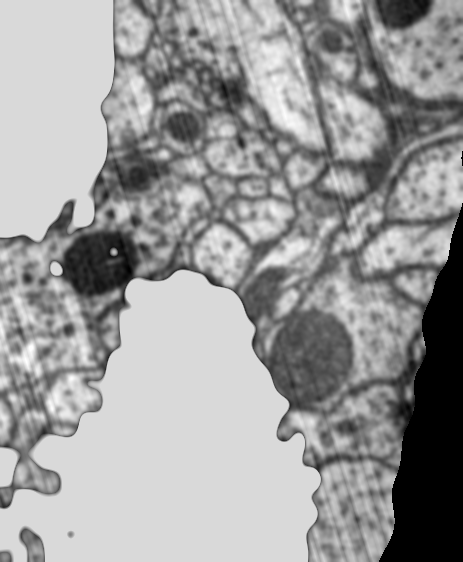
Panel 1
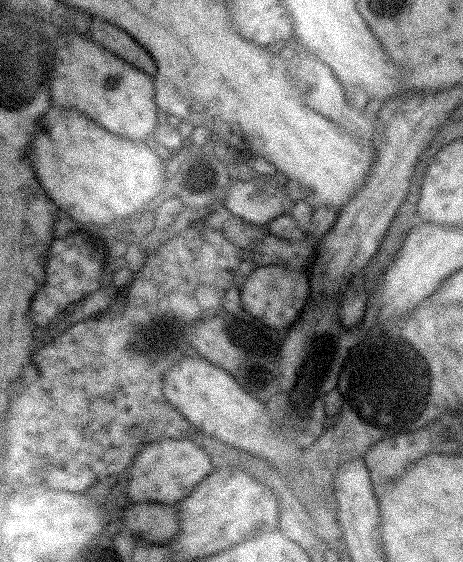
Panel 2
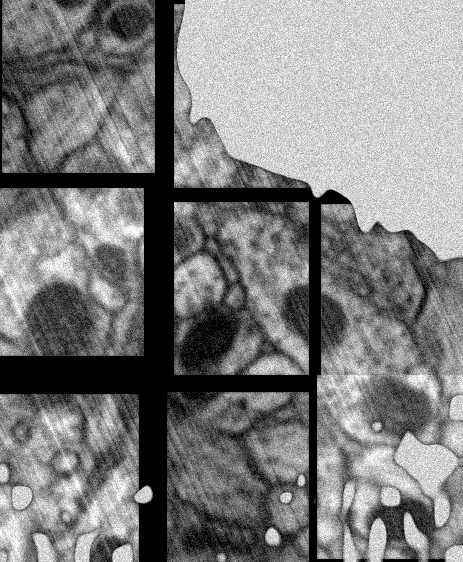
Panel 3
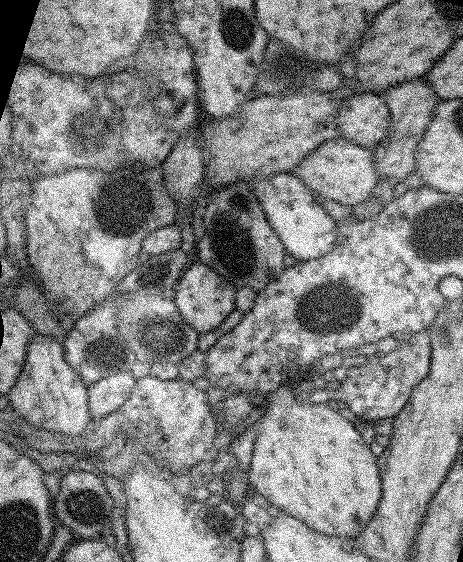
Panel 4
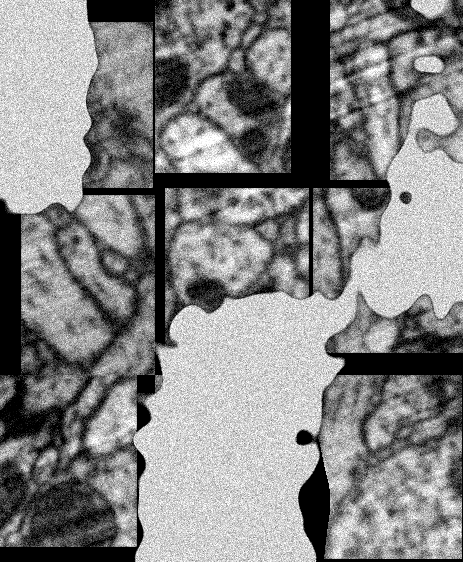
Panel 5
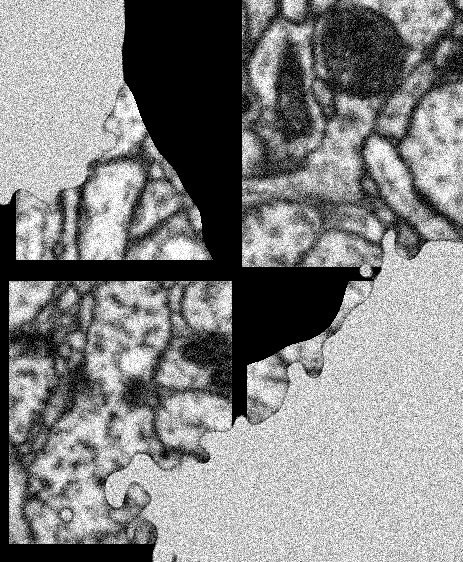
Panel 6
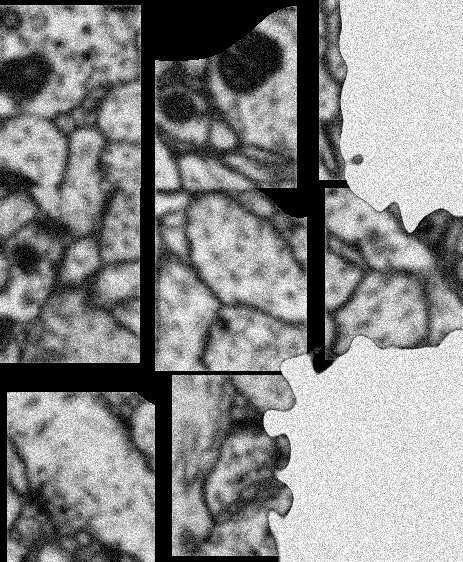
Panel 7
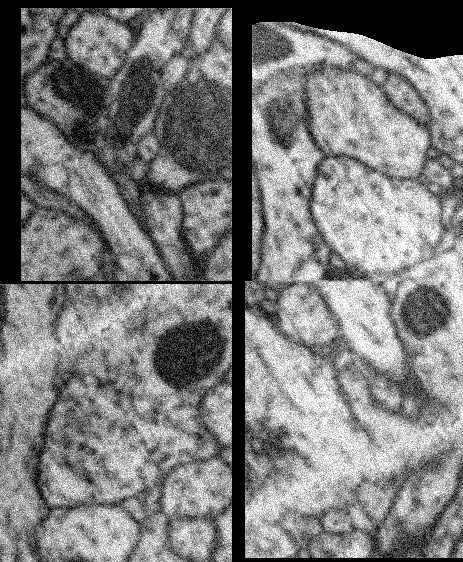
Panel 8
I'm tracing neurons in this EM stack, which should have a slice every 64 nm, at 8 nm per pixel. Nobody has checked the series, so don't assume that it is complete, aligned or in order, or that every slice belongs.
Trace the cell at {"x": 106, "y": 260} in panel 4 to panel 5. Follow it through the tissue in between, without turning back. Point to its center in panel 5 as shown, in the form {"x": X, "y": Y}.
{"x": 85, "y": 522}

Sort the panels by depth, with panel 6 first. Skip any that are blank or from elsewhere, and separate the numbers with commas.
6, 2, 5, 8, 1, 7, 3, 4

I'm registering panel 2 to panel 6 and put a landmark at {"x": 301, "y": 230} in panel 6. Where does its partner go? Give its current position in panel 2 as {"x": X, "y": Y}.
{"x": 252, "y": 514}

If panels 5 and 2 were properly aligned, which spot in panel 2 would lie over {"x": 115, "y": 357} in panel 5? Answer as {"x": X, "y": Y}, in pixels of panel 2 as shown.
{"x": 369, "y": 186}

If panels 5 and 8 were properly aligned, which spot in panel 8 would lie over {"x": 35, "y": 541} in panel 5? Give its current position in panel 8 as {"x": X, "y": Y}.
{"x": 171, "y": 144}

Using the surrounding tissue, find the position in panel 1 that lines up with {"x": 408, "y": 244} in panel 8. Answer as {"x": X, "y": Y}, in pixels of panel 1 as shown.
{"x": 113, "y": 126}

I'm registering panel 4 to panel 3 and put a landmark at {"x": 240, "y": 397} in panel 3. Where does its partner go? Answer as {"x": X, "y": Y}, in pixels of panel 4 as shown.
{"x": 286, "y": 211}

